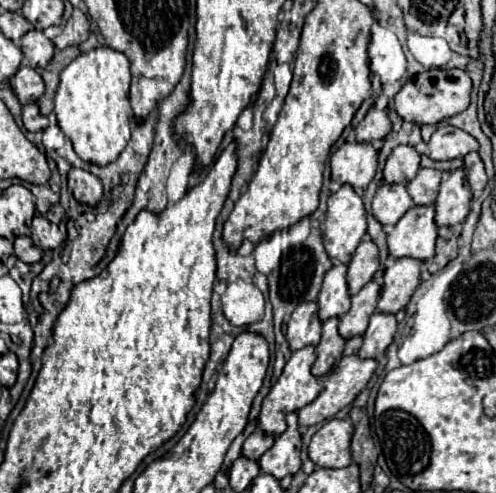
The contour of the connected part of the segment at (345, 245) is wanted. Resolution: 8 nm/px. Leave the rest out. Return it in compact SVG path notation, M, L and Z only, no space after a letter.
M344 184L340 186L338 192L330 194L328 198L328 210L326 210L326 222L324 222L326 254L332 260L338 260L340 264L348 264L364 234L366 234L366 212L364 212L362 198L348 184Z

